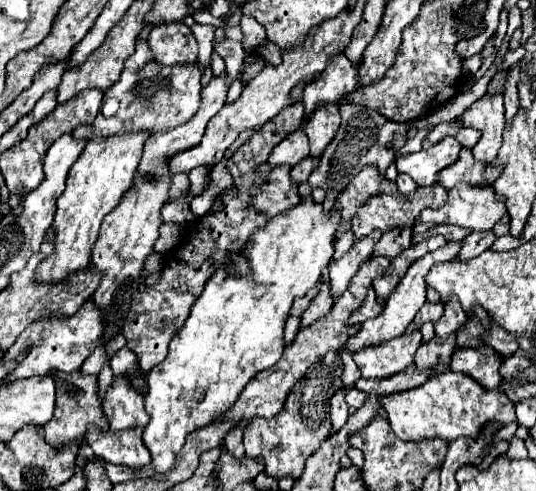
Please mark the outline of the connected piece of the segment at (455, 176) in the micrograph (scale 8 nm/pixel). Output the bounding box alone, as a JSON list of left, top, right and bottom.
[440,147,502,189]

